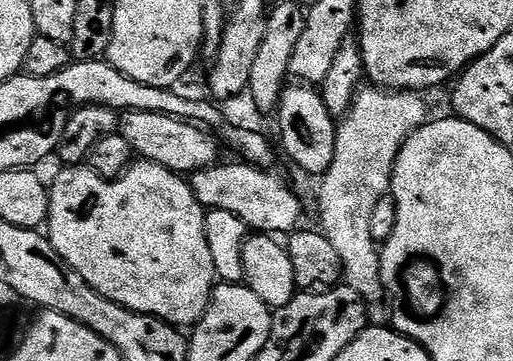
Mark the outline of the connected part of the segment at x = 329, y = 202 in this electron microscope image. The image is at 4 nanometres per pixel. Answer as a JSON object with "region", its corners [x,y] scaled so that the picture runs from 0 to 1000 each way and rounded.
{"region":[[[729,235],[700,249],[688,296],[657,343],[651,443],[624,496],[624,637],[639,668],[647,668],[647,690],[655,690],[663,709],[673,792],[702,812],[713,837],[715,886],[733,906],[760,895],[760,856],[745,787],[741,684],[731,673],[717,620],[725,612],[725,579],[733,579],[733,565],[762,526],[778,413],[805,363],[832,338],[830,285],[823,274],[828,271],[815,258],[739,247]]]}

